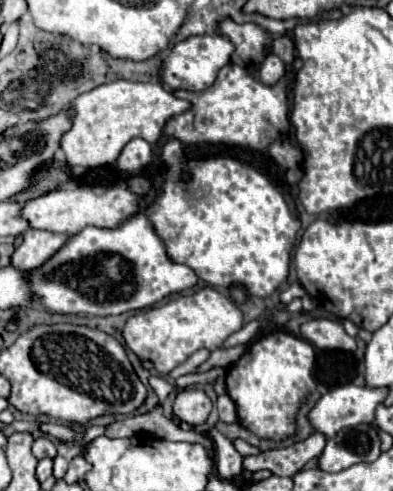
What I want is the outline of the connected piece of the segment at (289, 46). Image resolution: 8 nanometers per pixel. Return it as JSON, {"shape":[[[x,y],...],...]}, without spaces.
{"shape":[[[282,36],[282,38],[276,38],[272,42],[272,52],[278,54],[284,62],[292,62],[294,60],[294,44],[290,38]]]}

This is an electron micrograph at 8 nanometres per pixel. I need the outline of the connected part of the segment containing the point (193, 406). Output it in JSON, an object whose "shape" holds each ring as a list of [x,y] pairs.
{"shape":[[[192,388],[182,390],[174,400],[176,418],[180,418],[182,422],[194,428],[202,426],[208,420],[210,410],[212,410],[212,402],[202,390],[192,390]]]}

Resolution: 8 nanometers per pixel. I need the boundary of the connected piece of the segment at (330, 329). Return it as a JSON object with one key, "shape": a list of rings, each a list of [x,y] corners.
{"shape":[[[310,320],[302,324],[302,336],[310,340],[316,348],[322,350],[344,350],[344,352],[356,352],[356,340],[348,336],[340,322],[334,320]]]}

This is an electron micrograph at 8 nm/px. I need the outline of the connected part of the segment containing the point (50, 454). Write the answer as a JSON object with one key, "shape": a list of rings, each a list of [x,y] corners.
{"shape":[[[40,436],[34,440],[34,446],[32,446],[32,454],[42,460],[42,458],[54,458],[56,456],[56,446],[52,444],[52,440]]]}

